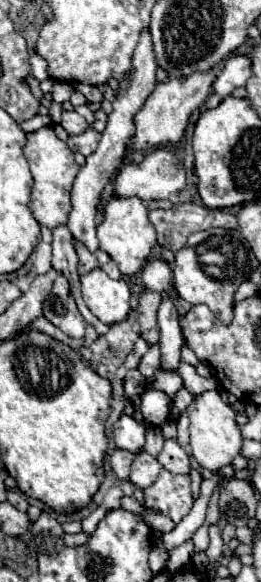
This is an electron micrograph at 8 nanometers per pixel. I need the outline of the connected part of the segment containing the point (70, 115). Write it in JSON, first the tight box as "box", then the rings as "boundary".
{"box":[61,111,89,135],"boundary":[[[63,111],[61,125],[65,127],[65,131],[67,131],[69,135],[79,135],[79,133],[83,133],[83,131],[89,127],[87,121],[85,121],[79,113],[75,113],[75,111]]]}

